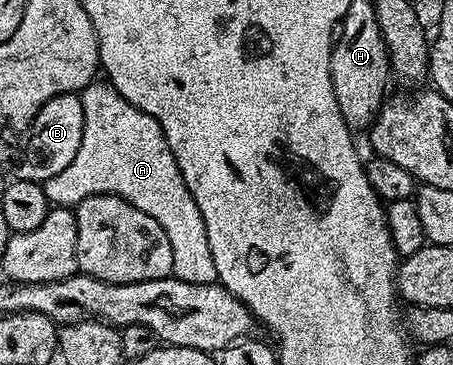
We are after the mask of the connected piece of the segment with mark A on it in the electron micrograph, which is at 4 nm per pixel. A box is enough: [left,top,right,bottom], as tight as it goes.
[43,83,217,284]

